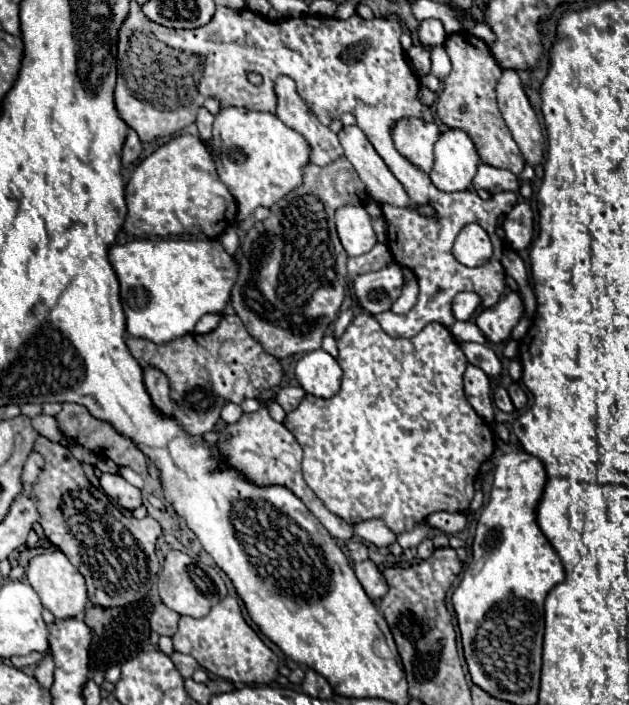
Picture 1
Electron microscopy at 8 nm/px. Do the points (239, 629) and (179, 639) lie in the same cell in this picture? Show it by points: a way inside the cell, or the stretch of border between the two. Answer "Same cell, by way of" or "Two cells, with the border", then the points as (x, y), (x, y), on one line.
Same cell, by way of (199, 626)

